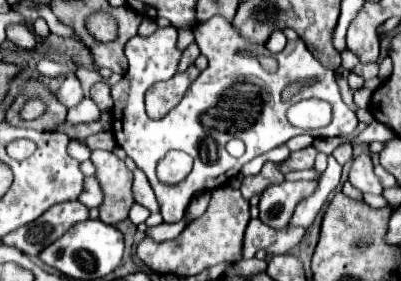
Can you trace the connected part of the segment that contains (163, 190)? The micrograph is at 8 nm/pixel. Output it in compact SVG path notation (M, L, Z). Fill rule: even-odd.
M211 17L210 20L204 23L199 23L193 28L195 41L199 46L201 54L209 59L208 67L201 73L201 77L195 79L195 83L187 89L185 97L179 101L177 107L173 107L163 119L151 119L147 113L145 113L145 91L157 83L157 81L163 81L165 79L165 71L167 67L161 61L161 31L149 35L149 37L135 37L135 39L129 39L127 45L125 45L125 55L127 55L127 61L129 61L129 67L125 71L125 75L121 77L121 81L117 81L115 85L111 85L111 97L113 97L113 111L111 111L111 117L113 117L113 135L119 143L119 147L125 149L125 153L135 161L135 165L139 169L145 171L155 195L157 195L157 201L161 205L161 215L165 219L165 223L177 223L183 219L183 213L191 201L193 195L201 193L201 191L211 191L215 187L221 187L225 185L231 177L235 177L241 167L251 161L253 157L257 155L263 155L267 153L269 149L275 149L283 143L287 143L291 137L295 137L301 134L310 133L305 129L299 129L299 127L293 127L289 121L287 121L287 109L291 103L297 103L301 99L311 99L311 97L321 97L325 101L331 101L333 103L333 123L329 123L325 129L317 129L315 131L315 137L347 137L355 131L357 127L357 117L355 113L343 103L341 99L341 93L339 93L339 87L335 83L335 77L333 77L333 71L329 71L327 67L323 67L313 55L311 51L305 47L305 41L303 39L293 39L293 41L287 41L285 49L281 53L275 53L275 59L281 61L281 67L277 73L265 73L259 63L255 59L247 59L247 57L239 57L237 51L239 49L253 49L253 51L265 51L267 55L271 55L267 51L265 45L259 45L259 43L251 43L247 41L225 17ZM315 77L317 83L313 83L311 87L305 87L301 93L297 93L297 97L289 103L283 103L281 101L281 91L293 83L293 81L305 81L305 79L311 79ZM233 137L239 137L245 145L247 145L247 151L241 159L235 159L231 157L227 151L225 151L225 145L229 139ZM171 149L179 149L179 151L185 151L193 157L193 171L189 173L189 177L185 177L183 181L175 183L175 185L167 185L163 181L157 179L157 163L165 157L167 151Z

